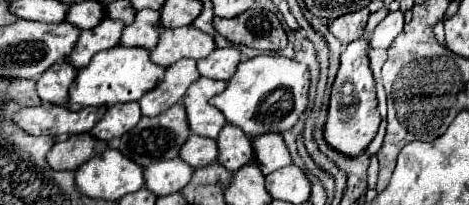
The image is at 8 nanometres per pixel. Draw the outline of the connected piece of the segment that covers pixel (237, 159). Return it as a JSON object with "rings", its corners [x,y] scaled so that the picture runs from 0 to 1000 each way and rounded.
{"rings":[[[490,600],[465,659],[465,727],[469,727],[465,785],[486,834],[507,834],[512,815],[529,805],[542,776],[537,678]]]}

